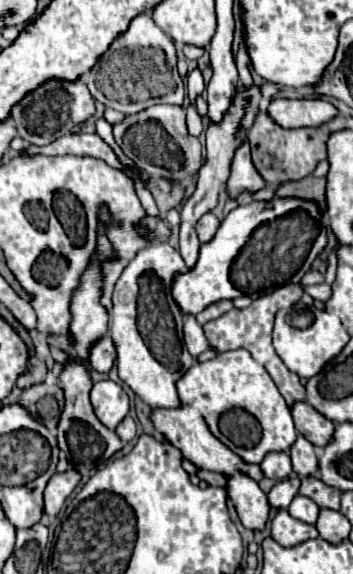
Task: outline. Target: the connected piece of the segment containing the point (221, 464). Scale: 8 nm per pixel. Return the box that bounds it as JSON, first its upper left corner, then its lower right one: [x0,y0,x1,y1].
[152,406,262,480]

